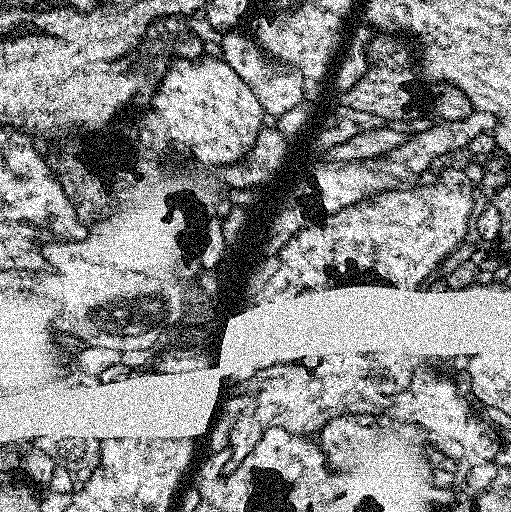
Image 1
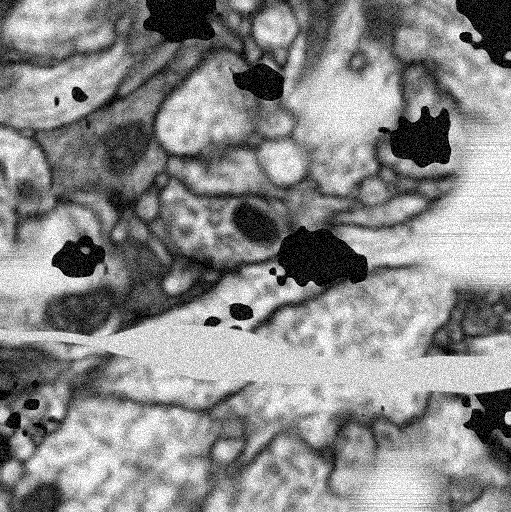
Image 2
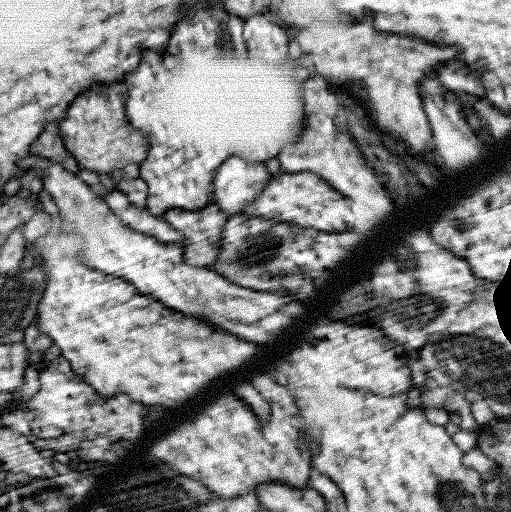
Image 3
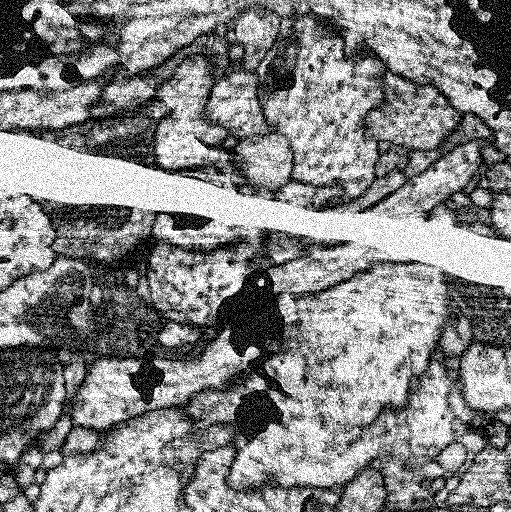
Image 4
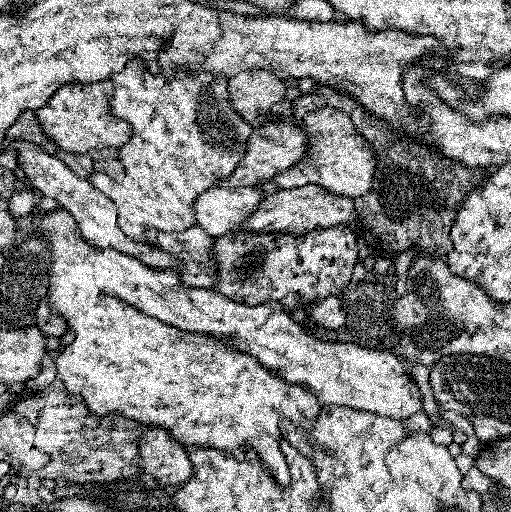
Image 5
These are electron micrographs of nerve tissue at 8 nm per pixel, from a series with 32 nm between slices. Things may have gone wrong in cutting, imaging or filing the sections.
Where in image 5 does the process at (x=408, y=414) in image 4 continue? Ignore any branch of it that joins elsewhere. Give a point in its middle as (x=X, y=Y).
(x=93, y=450)

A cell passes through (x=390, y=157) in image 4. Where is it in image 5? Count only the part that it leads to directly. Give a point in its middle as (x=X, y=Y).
(x=114, y=169)

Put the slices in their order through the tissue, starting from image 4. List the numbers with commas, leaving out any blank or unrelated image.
4, 5, 3, 2, 1

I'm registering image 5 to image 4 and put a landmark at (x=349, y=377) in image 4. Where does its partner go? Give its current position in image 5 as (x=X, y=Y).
(x=156, y=394)

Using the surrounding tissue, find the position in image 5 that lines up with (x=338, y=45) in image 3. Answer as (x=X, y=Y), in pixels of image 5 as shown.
(x=334, y=44)

